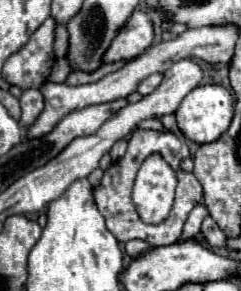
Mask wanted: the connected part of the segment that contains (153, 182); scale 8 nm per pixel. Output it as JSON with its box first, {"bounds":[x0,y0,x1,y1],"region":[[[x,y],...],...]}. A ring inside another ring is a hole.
{"bounds":[133,156,177,224],"region":[[[149,156],[135,178],[133,204],[147,224],[157,224],[169,216],[177,178],[161,156]]]}

